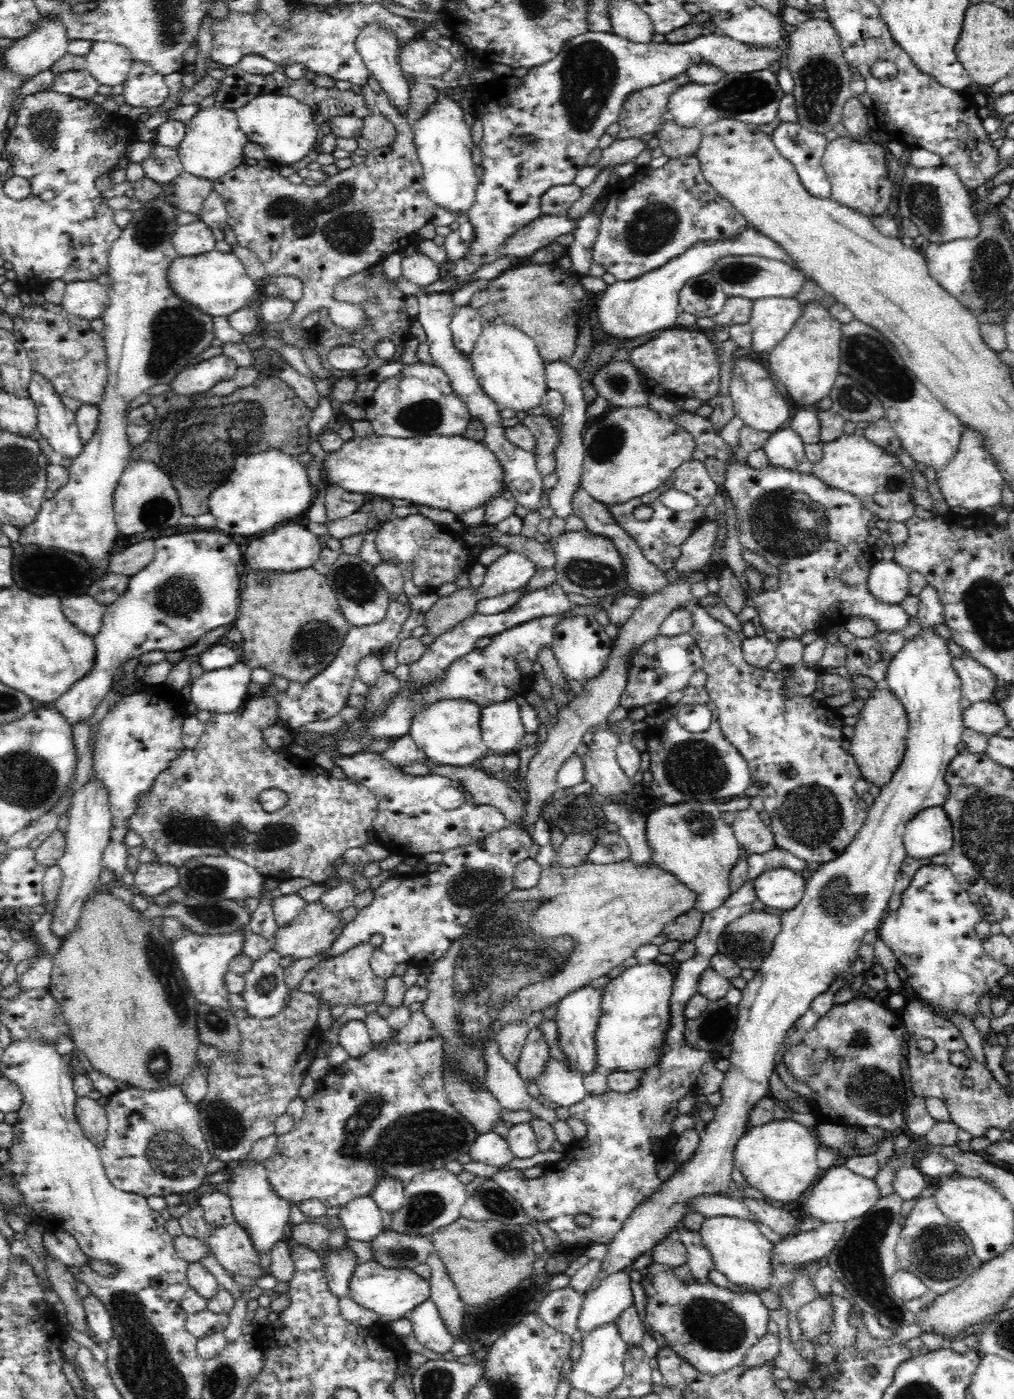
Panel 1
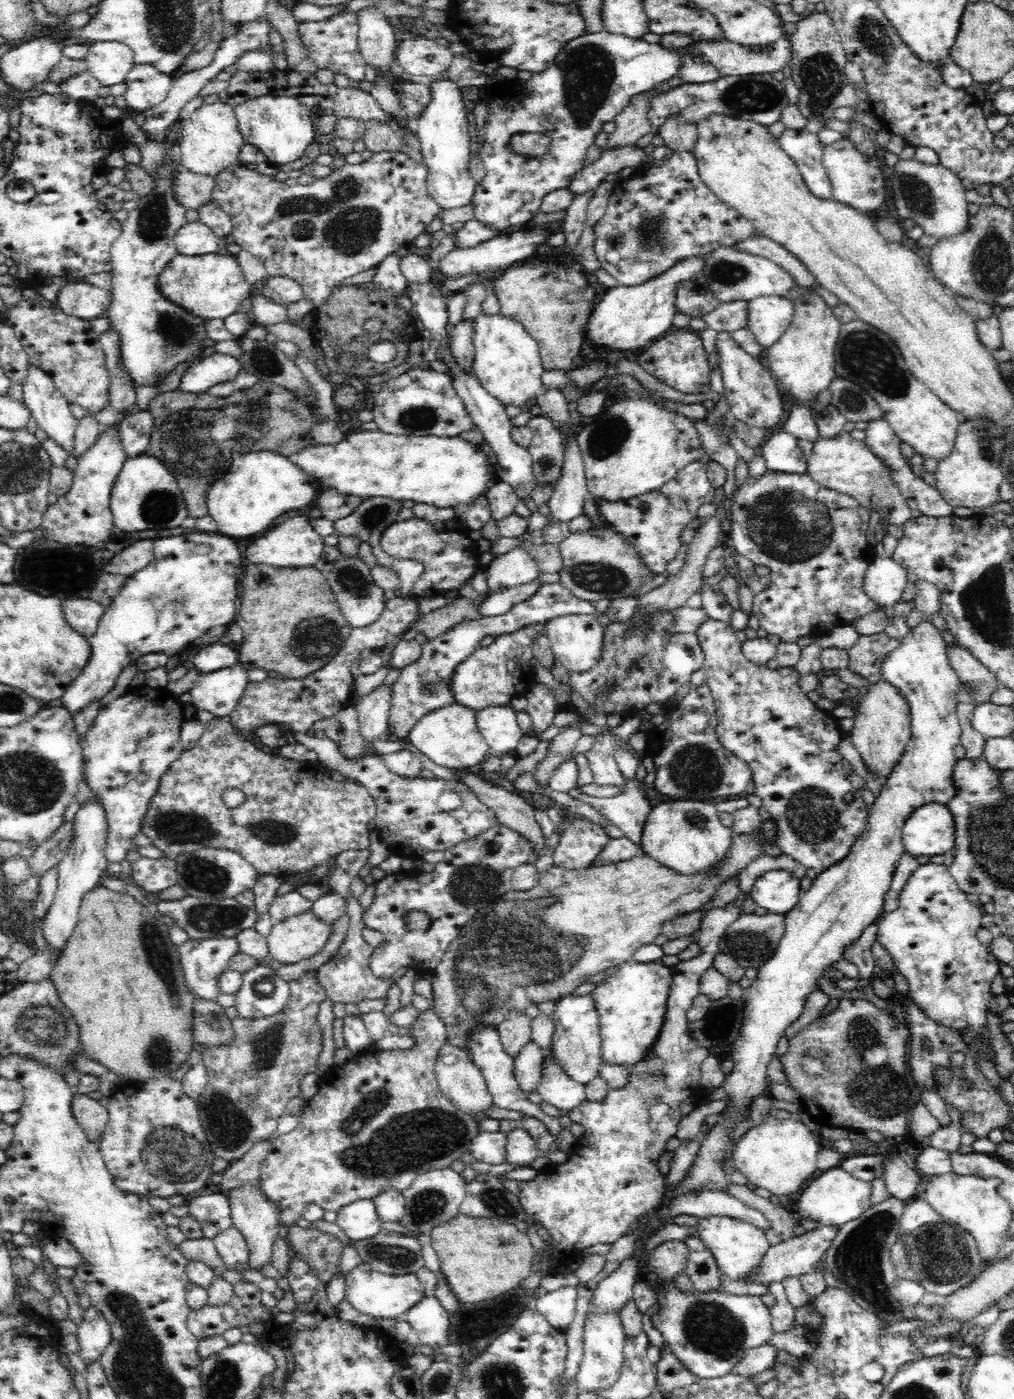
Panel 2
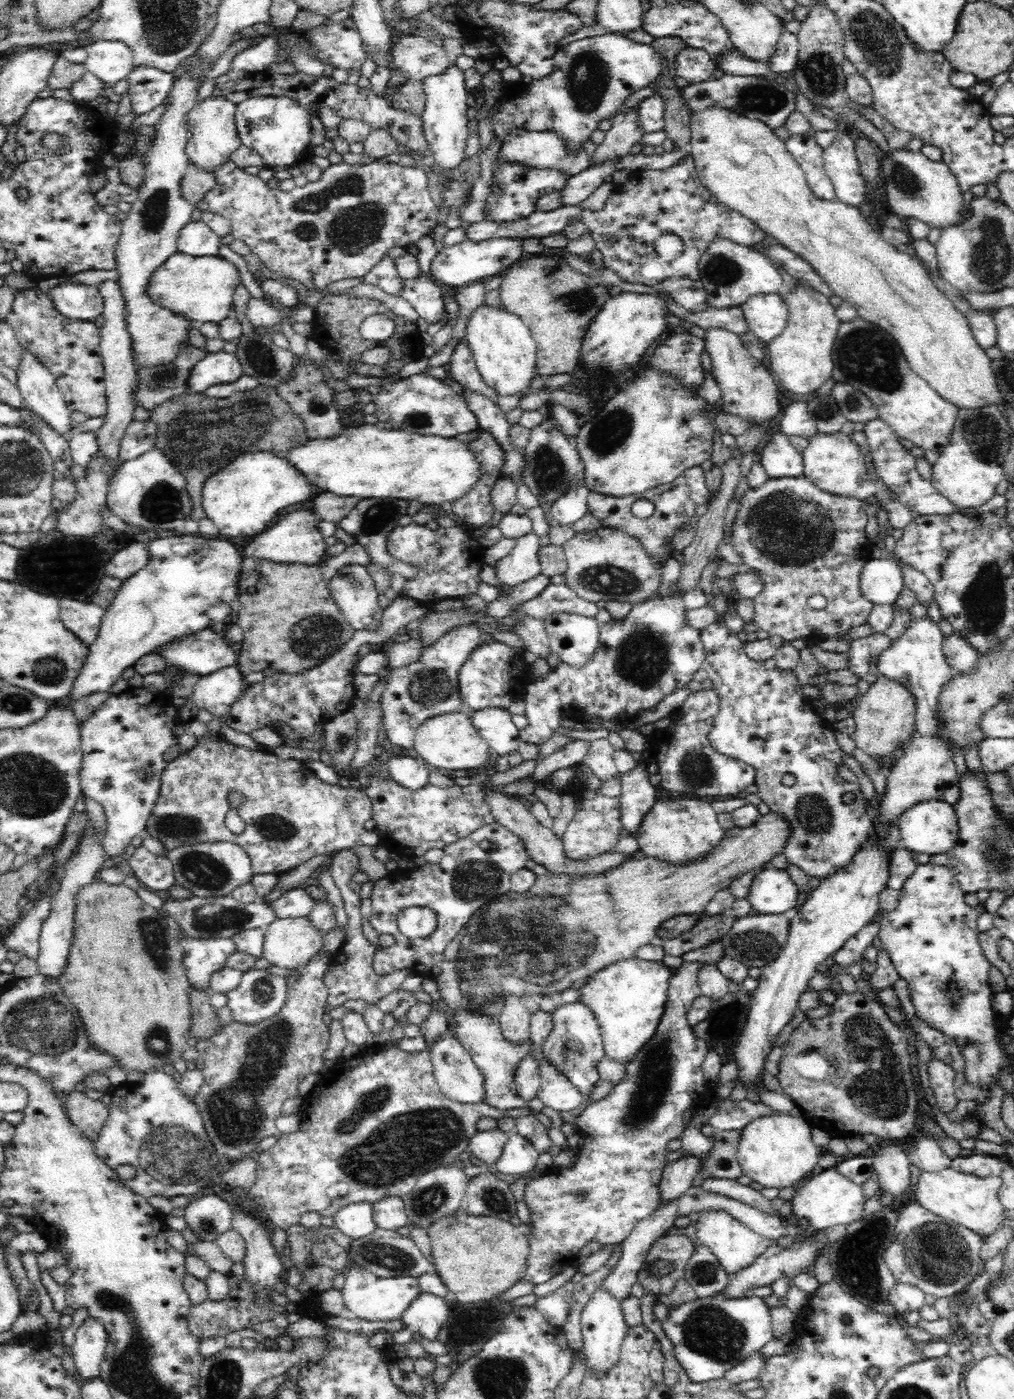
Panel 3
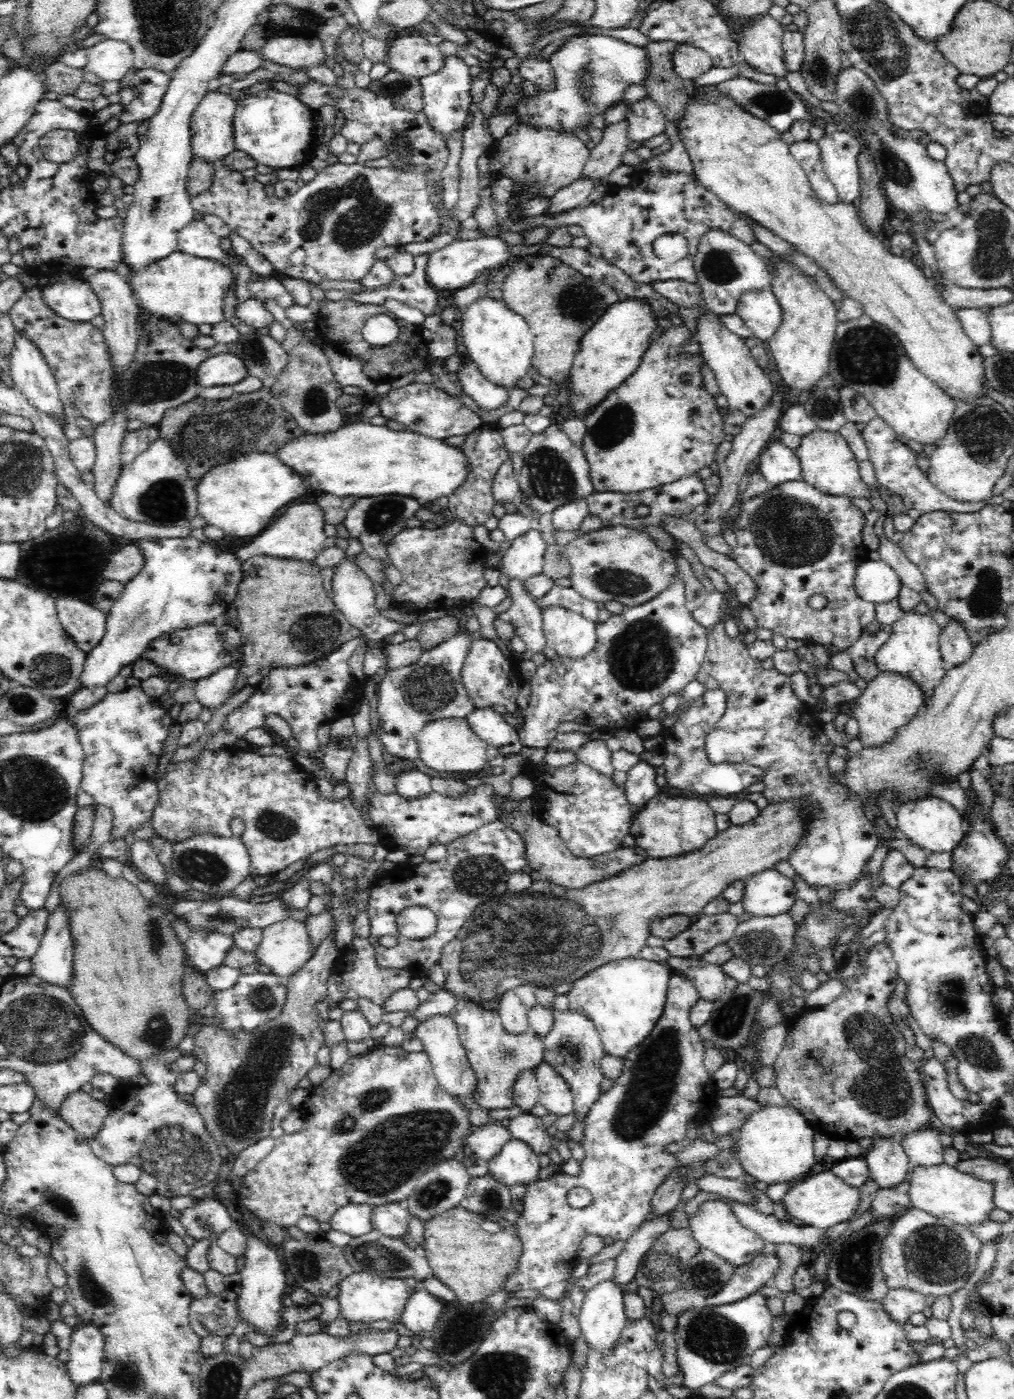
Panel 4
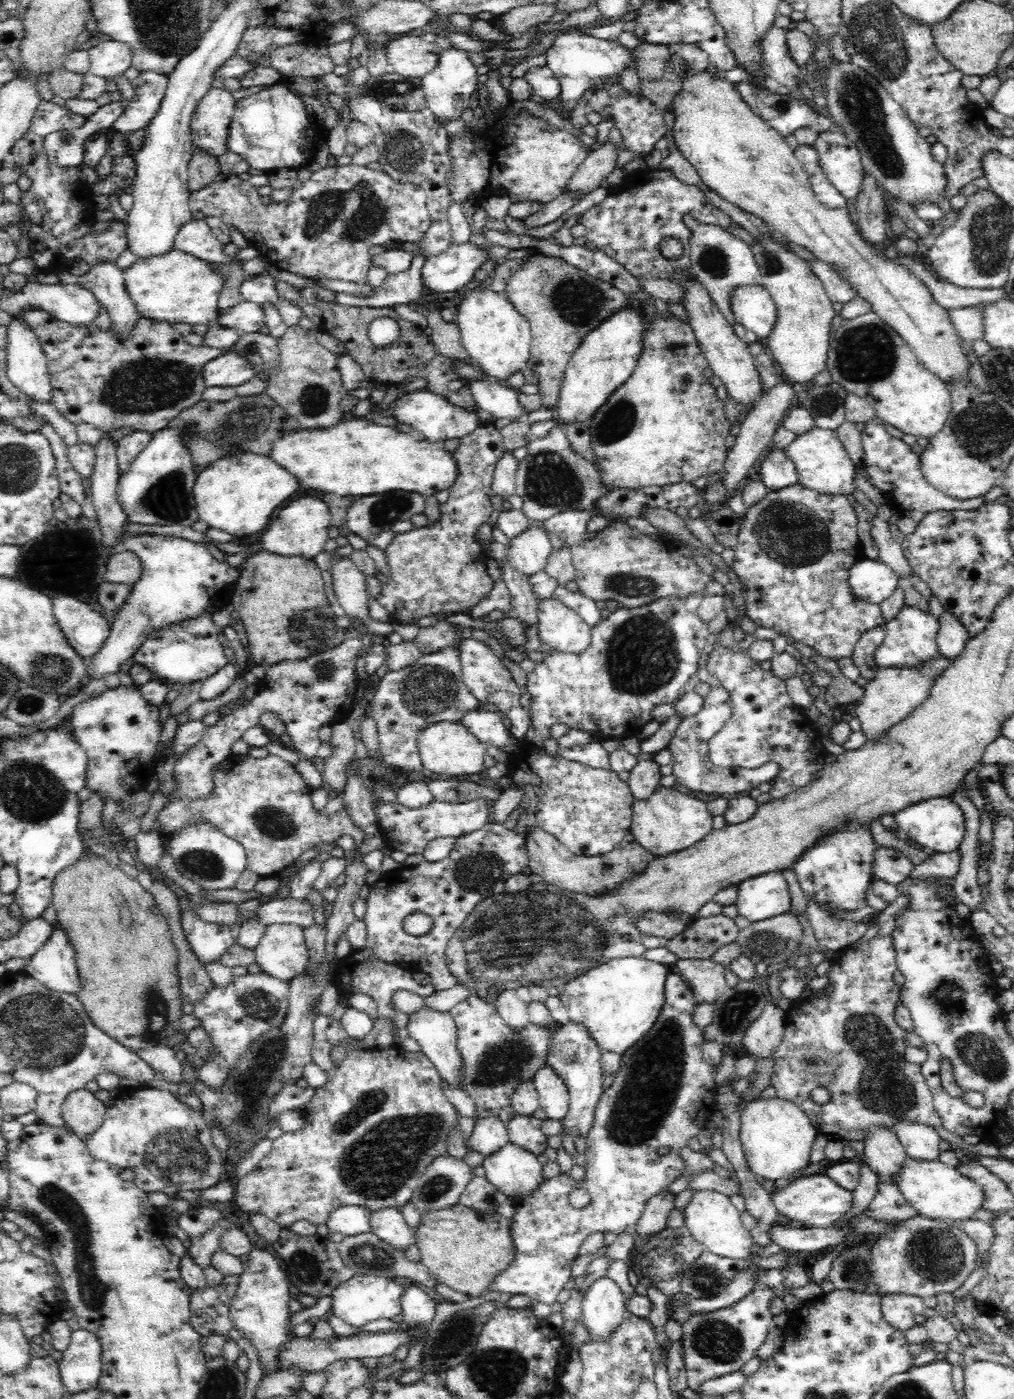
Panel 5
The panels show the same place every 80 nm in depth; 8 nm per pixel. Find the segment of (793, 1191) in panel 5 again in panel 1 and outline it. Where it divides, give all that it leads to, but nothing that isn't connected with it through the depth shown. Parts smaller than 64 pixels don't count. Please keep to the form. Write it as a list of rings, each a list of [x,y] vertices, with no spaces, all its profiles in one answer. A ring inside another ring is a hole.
[[[839,1165],[821,1173],[820,1182],[812,1188],[810,1198],[806,1200],[804,1212],[808,1212],[810,1217],[820,1218],[823,1222],[848,1222],[864,1216],[880,1200],[880,1188],[874,1178],[858,1175],[848,1167]]]

